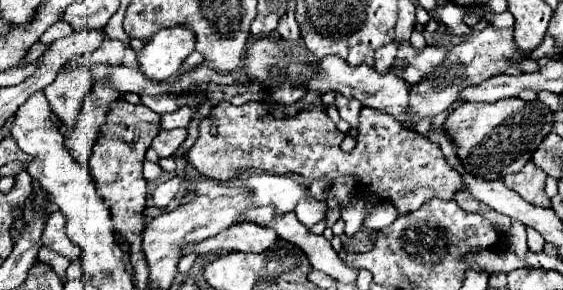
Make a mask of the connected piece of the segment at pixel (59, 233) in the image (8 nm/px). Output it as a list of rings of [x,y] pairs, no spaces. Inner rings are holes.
[[[62,212],[50,214],[41,240],[44,242],[44,246],[48,246],[50,250],[54,250],[70,260],[76,260],[80,256],[80,248],[76,244],[72,244],[72,240],[66,236],[64,224],[66,224],[66,216]]]

